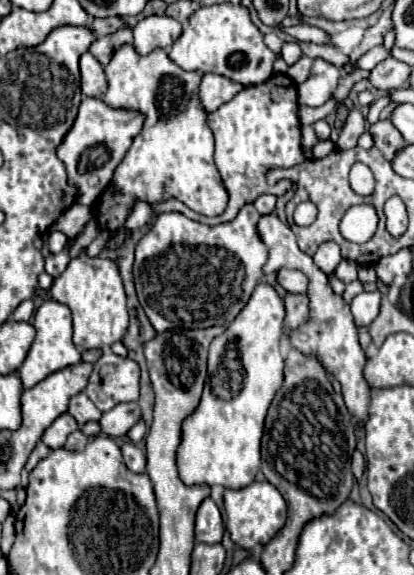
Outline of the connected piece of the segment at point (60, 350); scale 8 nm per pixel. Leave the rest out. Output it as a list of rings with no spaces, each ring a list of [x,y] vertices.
[[[53,299],[43,301],[43,305],[35,313],[33,327],[35,327],[37,335],[35,335],[35,341],[33,341],[29,353],[27,353],[27,359],[23,361],[23,365],[19,369],[19,377],[21,377],[25,389],[37,385],[49,373],[55,373],[55,371],[69,367],[69,365],[77,365],[81,361],[81,353],[71,341],[73,329],[71,329],[71,311],[69,311],[67,305],[57,303]]]

